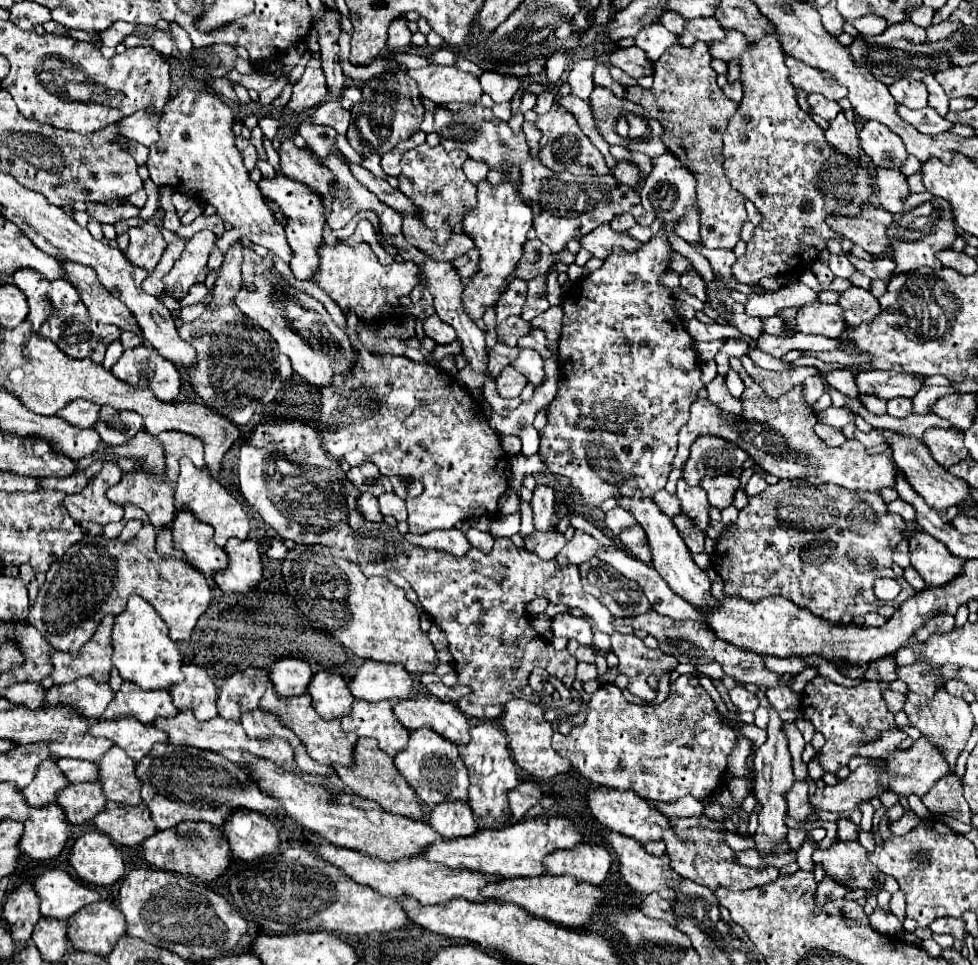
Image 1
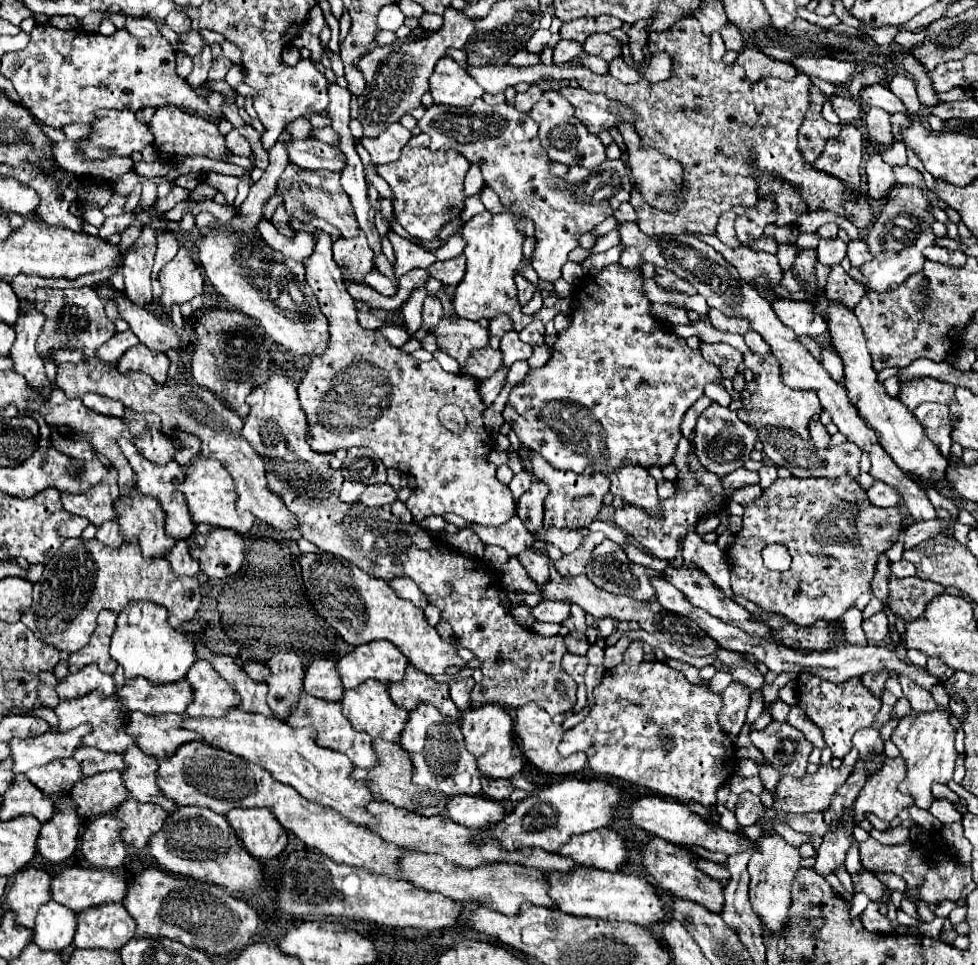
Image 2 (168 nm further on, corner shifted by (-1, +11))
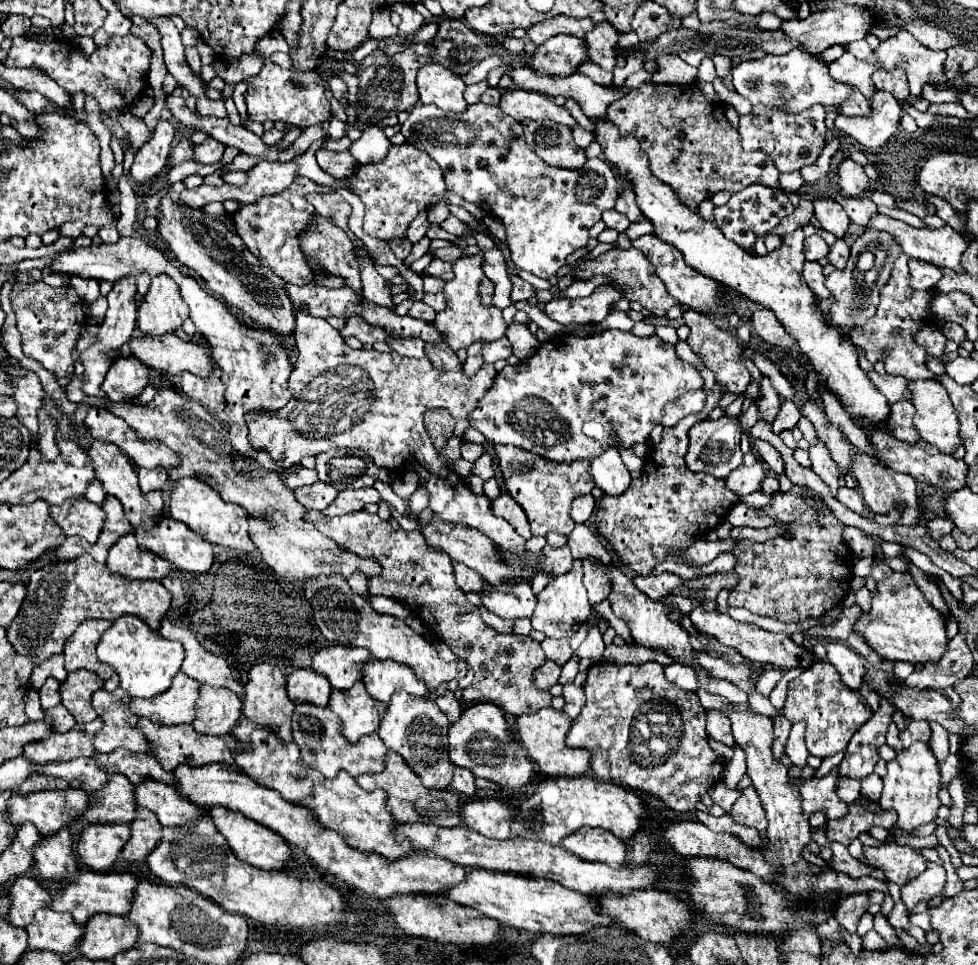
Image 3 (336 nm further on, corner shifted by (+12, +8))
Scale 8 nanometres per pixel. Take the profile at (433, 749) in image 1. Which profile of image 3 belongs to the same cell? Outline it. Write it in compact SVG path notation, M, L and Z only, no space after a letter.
M398 690L390 700L386 714L382 714L378 736L388 750L398 752L406 760L426 788L452 790L454 764L448 758L448 728L450 722L434 700L422 702L422 698L410 698L410 694Z

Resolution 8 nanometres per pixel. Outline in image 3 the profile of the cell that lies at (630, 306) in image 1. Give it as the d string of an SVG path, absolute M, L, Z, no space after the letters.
M600 330L588 336L566 334L540 344L534 356L522 360L518 366L506 366L470 414L470 424L482 432L488 442L520 446L552 462L594 460L612 446L632 450L634 444L646 444L650 432L664 416L664 406L702 386L704 378L700 372L676 356L674 344L658 336L638 338L622 330Z

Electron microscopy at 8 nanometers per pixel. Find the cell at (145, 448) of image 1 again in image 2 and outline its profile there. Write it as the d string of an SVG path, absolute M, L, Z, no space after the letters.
M133 487L131 499L119 499L115 503L115 511L123 541L137 537L141 553L147 559L165 557L165 553L175 547L177 539L171 539L165 533L165 515L157 499L137 495L137 489Z

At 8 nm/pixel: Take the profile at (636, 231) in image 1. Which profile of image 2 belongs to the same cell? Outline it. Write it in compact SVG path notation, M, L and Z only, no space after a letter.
M689 15L683 19L683 23L675 23L675 27L667 31L651 33L647 47L653 53L673 53L675 69L667 81L639 81L625 85L611 75L597 75L575 63L533 67L469 67L469 73L487 93L503 93L507 87L513 87L521 81L531 85L539 81L577 81L579 87L593 93L603 93L609 99L629 107L633 111L635 131L641 137L643 147L663 151L663 155L683 163L683 171L687 171L687 199L683 199L683 207L679 207L679 211L659 211L649 207L643 195L639 195L639 187L633 187L629 203L639 217L639 229L643 229L647 235L683 235L687 231L705 235L715 233L721 213L731 211L735 205L751 205L755 179L759 179L763 171L775 173L777 179L791 181L793 187L799 187L809 211L823 207L847 217L859 229L871 225L873 211L865 197L849 191L841 179L815 171L809 163L803 163L803 157L797 149L797 129L809 107L811 81L807 75L797 73L791 81L767 77L763 81L751 83L745 77L743 67L737 63L725 65L711 61L710 37L703 35L699 21Z

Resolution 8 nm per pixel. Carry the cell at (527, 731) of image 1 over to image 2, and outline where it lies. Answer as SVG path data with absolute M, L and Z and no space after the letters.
M535 703L523 705L517 709L517 719L515 719L515 727L517 727L517 735L523 743L523 753L525 757L541 771L545 773L553 773L553 775L575 775L579 773L585 765L587 765L587 755L583 753L573 753L569 757L561 757L557 751L557 745L563 739L565 729L557 723L553 723L551 715L547 711L543 711L541 707L537 707Z

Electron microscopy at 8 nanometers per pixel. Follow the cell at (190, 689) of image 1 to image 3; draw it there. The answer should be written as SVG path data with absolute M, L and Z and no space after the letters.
M200 686L196 700L194 730L202 734L228 734L242 716L242 702L228 688Z

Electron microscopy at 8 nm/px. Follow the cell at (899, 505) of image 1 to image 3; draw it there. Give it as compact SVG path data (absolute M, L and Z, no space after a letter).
M840 488L838 490L838 500L848 506L850 510L854 510L856 514L862 514L864 512L864 502L862 502L862 496L858 494L856 488Z

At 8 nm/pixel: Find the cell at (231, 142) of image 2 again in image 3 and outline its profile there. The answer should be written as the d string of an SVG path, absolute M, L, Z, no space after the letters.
M208 138L204 144L194 148L194 160L202 162L202 164L218 162L222 158L222 154L224 154L224 148L226 146L222 146L222 142L218 142L214 138Z

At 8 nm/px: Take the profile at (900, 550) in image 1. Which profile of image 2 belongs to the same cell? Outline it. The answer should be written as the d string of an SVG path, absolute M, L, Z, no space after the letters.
M933 519L933 521L919 521L913 523L907 531L905 531L905 549L911 549L939 533L943 533L949 527L949 523L945 519Z

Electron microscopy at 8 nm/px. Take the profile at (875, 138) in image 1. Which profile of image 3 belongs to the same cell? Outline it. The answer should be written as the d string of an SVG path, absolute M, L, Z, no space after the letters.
M854 88L854 98L848 98L844 106L840 106L840 112L846 116L870 116L870 104L868 100Z

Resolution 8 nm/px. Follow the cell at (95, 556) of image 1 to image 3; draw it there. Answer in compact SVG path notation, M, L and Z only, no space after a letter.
M82 554L76 560L52 562L30 576L22 610L18 612L18 618L14 618L14 622L8 626L8 640L20 654L30 656L34 664L42 664L50 656L62 654L64 642L76 632L80 622L88 618L114 620L114 618L120 618L122 614L136 614L144 622L148 622L152 630L158 632L162 618L170 612L170 608L172 608L172 594L158 580L126 580L118 572L110 572L106 564L96 562L90 554Z

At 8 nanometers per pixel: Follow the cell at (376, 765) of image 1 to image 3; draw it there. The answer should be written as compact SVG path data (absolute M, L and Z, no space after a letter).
M388 752L386 754L386 766L382 772L378 774L362 774L356 778L358 786L362 786L364 790L376 790L382 788L388 794L388 810L394 816L396 822L426 822L426 824L438 824L438 826L446 826L446 828L454 828L458 826L458 806L460 806L460 798L454 792L442 792L442 790L426 790L418 778L418 774L414 774L406 762L402 762L400 754Z

